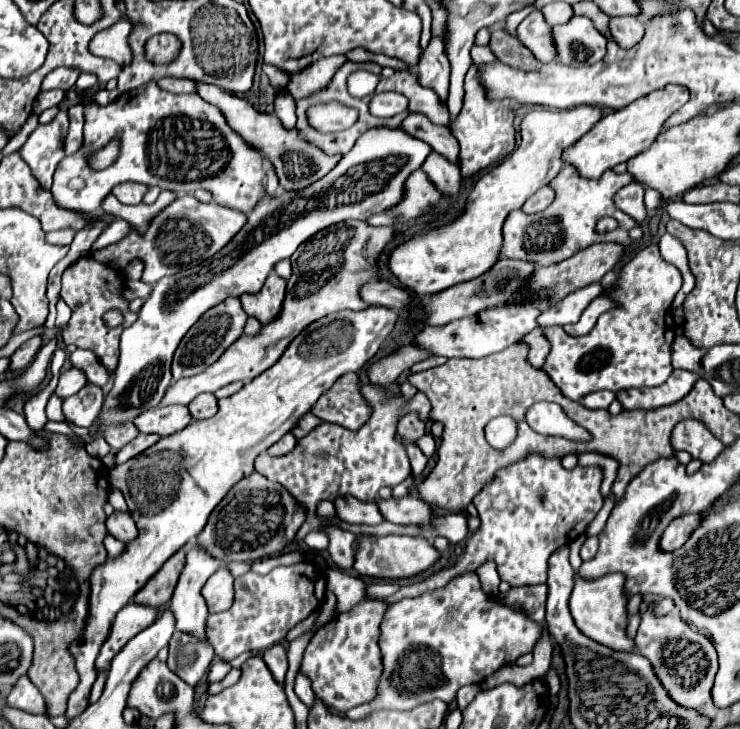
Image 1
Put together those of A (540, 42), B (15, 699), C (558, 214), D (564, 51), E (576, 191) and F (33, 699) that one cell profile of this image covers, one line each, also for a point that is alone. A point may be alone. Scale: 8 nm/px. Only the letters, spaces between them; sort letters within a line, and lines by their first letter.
A
B F
C E
D

